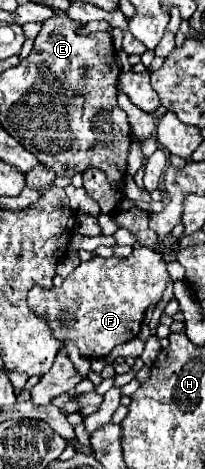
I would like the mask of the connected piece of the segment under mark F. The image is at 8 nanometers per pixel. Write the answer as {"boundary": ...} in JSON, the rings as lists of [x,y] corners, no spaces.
{"boundary":[[[134,247],[130,257],[118,259],[118,257],[94,257],[90,261],[82,261],[62,283],[62,287],[52,287],[52,289],[44,289],[44,287],[34,287],[28,293],[28,307],[36,313],[36,315],[46,315],[52,333],[60,339],[60,341],[74,341],[82,355],[88,359],[98,359],[98,357],[106,357],[116,345],[126,343],[130,339],[134,339],[140,333],[140,325],[144,319],[144,313],[150,305],[158,303],[162,297],[162,291],[166,289],[166,285],[170,283],[170,275],[166,271],[166,263],[160,257],[160,253],[148,249],[148,247]]]}

